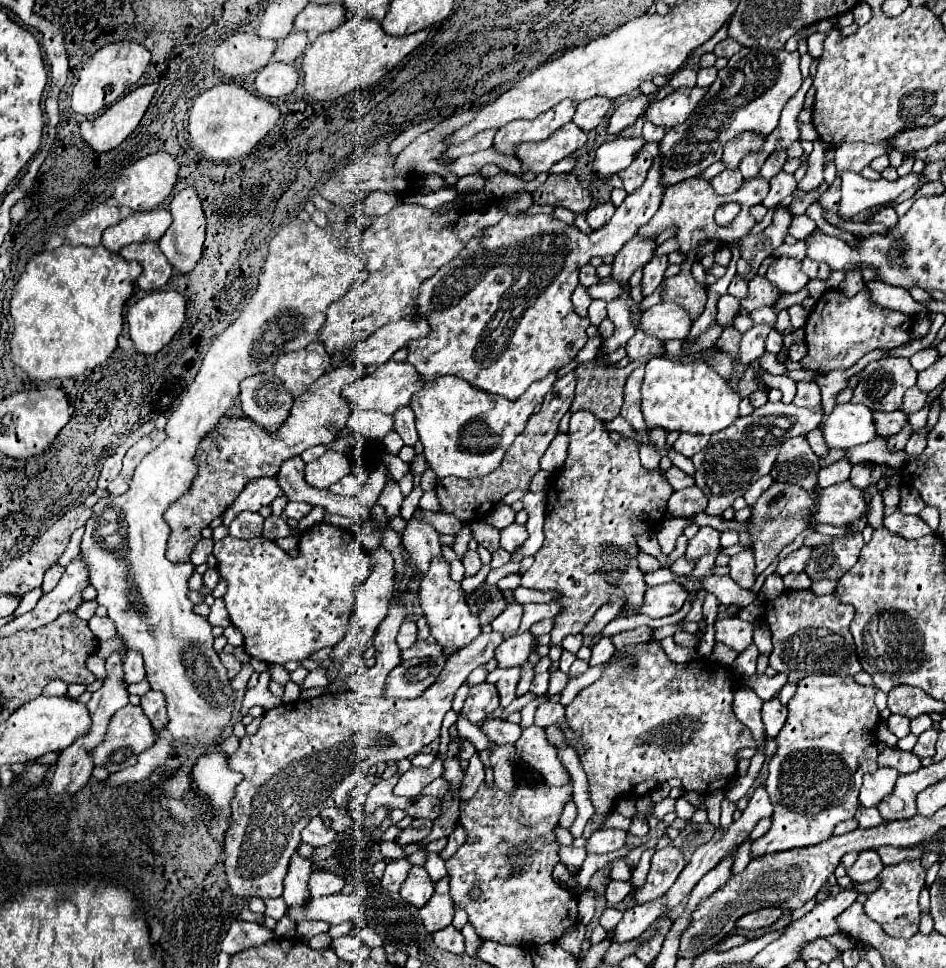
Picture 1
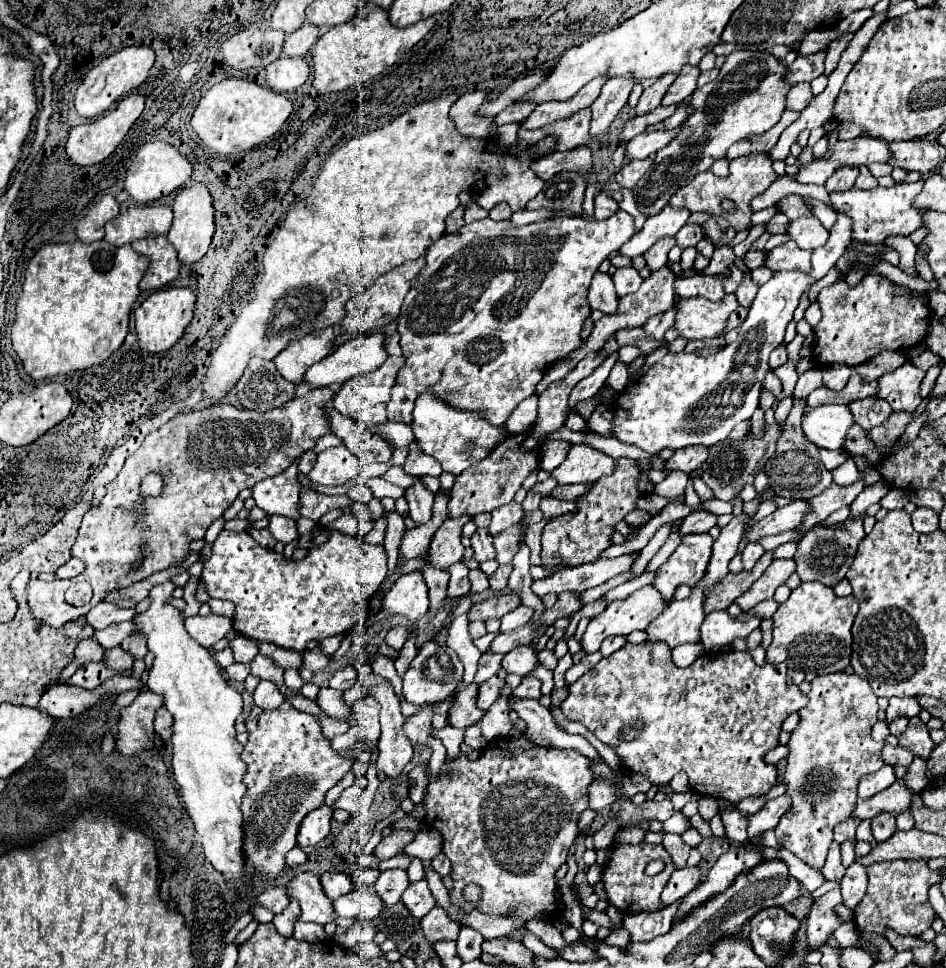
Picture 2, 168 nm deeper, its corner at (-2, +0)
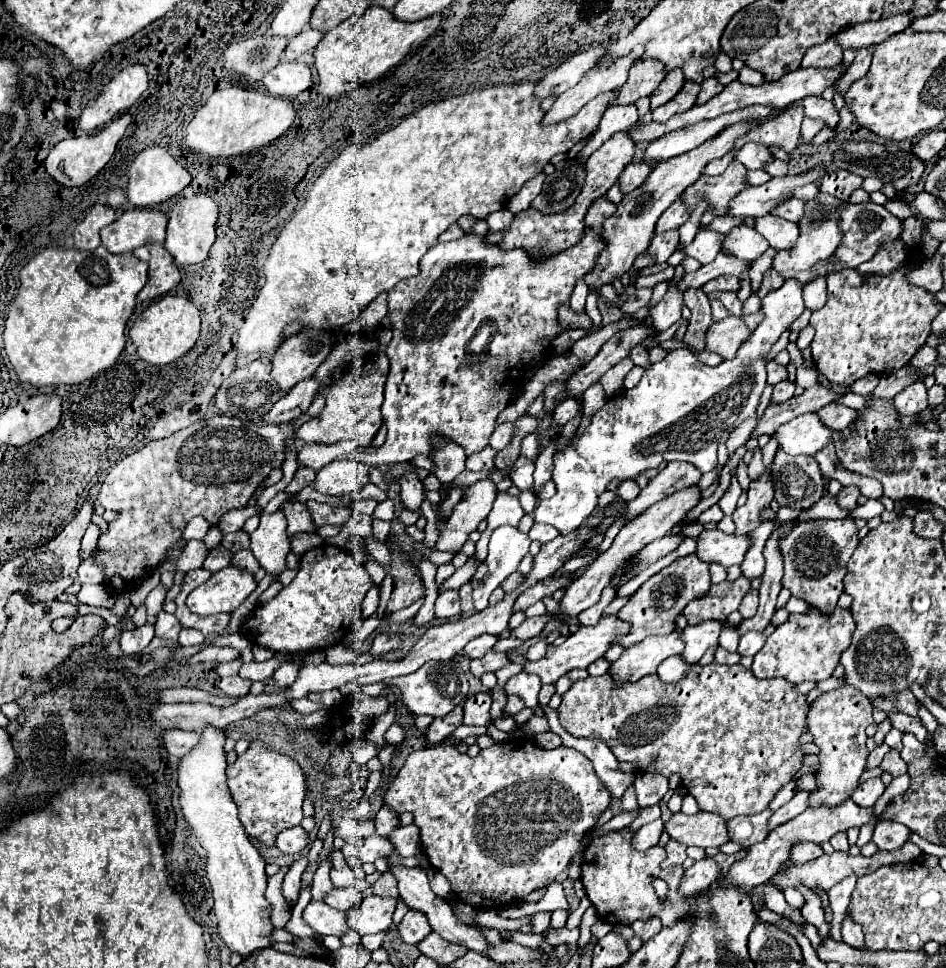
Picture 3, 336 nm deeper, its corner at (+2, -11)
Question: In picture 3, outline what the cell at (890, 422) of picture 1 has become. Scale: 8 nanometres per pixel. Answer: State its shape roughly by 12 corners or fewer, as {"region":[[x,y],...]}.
{"region":[[842,404],[818,410],[826,426],[842,432],[862,414]]}

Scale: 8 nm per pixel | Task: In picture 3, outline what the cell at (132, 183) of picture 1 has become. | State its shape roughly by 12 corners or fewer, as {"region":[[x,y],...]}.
{"region":[[166,148],[142,150],[126,188],[134,208],[176,196],[190,174]]}

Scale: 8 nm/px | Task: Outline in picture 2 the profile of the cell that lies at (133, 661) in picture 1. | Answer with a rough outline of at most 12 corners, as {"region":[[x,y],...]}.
{"region":[[130,635],[122,649],[130,651],[136,659],[148,653],[142,635]]}

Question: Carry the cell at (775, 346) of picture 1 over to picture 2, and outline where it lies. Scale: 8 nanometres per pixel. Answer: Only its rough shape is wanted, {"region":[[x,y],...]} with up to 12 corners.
{"region":[[784,345],[772,351],[770,367],[784,365],[788,361]]}

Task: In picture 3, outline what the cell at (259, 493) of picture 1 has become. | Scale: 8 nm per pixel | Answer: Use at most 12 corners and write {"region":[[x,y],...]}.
{"region":[[284,502],[288,534],[314,532],[310,512],[302,502]]}

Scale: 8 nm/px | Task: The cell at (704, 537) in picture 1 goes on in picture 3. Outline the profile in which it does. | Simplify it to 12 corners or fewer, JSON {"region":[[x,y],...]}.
{"region":[[678,558],[618,612],[626,642],[670,634],[690,600],[710,590],[706,562]]}

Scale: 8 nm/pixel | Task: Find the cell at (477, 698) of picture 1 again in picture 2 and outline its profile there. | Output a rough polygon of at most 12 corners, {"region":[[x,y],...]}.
{"region":[[478,685],[458,691],[448,711],[450,727],[466,729],[480,721]]}

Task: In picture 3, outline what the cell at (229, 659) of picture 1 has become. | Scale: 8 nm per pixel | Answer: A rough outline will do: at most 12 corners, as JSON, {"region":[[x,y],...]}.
{"region":[[222,678],[220,688],[228,696],[246,696],[250,680]]}

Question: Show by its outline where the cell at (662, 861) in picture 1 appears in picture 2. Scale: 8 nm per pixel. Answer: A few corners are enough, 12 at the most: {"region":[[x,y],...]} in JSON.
{"region":[[666,833],[662,843],[676,869],[682,869],[690,847],[680,835]]}

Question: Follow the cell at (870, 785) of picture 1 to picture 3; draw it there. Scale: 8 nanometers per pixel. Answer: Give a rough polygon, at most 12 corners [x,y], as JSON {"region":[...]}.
{"region":[[870,778],[856,788],[852,800],[868,808],[884,794],[880,778]]}

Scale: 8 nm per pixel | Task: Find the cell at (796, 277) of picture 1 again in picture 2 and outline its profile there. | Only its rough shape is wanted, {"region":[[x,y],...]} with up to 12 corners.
{"region":[[784,243],[768,253],[766,267],[806,271],[812,251]]}

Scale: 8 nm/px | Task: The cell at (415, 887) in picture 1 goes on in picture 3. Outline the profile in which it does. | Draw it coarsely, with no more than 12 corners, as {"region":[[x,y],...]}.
{"region":[[408,910],[398,932],[404,942],[418,944],[432,930],[424,914]]}

